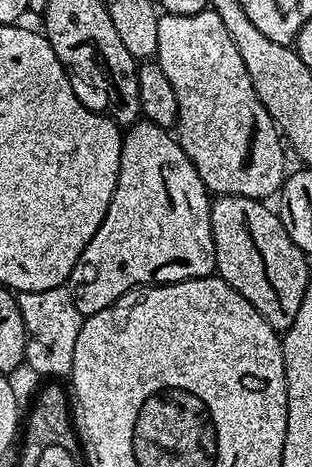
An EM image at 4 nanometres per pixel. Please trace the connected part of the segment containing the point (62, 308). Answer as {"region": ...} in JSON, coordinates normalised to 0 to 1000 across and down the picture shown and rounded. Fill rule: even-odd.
{"region":[[[215,612],[131,623],[67,623],[51,632],[51,649],[64,655],[83,747],[77,777],[103,784],[141,807],[228,805],[231,775],[237,773],[237,739],[250,732],[250,713],[263,677],[237,653],[237,636]]]}

